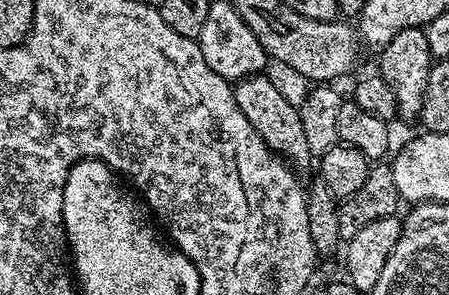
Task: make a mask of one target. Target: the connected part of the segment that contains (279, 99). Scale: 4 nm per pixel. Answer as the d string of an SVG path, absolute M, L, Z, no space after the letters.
M267 75L246 77L234 82L233 92L237 107L241 107L241 115L249 119L249 124L268 147L278 153L284 161L290 163L296 170L302 171L313 161L309 146L305 143L304 128L301 127L301 115L298 108L267 78Z

